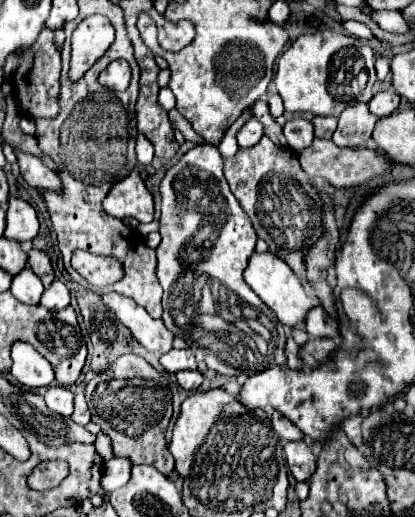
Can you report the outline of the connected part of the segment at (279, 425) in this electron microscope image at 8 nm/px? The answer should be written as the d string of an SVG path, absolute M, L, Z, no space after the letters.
M274 412L270 420L272 420L272 428L274 428L284 440L302 440L302 438L304 438L304 434L302 434L300 430L296 430L296 426L294 426L288 418L284 418L280 412Z

